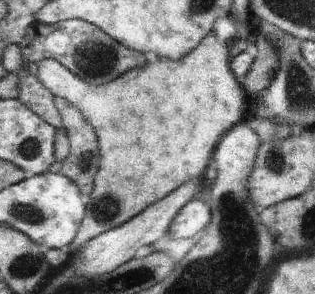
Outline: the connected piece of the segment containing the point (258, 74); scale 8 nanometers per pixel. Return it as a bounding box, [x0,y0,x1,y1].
[240,38,278,94]

